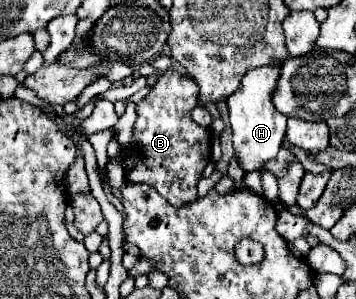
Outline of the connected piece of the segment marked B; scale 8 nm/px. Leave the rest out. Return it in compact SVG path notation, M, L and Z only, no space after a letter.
M166 71L156 81L150 95L136 103L138 119L134 123L130 149L140 155L136 155L136 163L132 163L126 171L126 179L130 183L152 185L174 207L182 207L198 199L196 185L212 157L212 137L208 127L194 123L190 117L190 111L196 107L194 85L196 83L190 77L178 71Z

